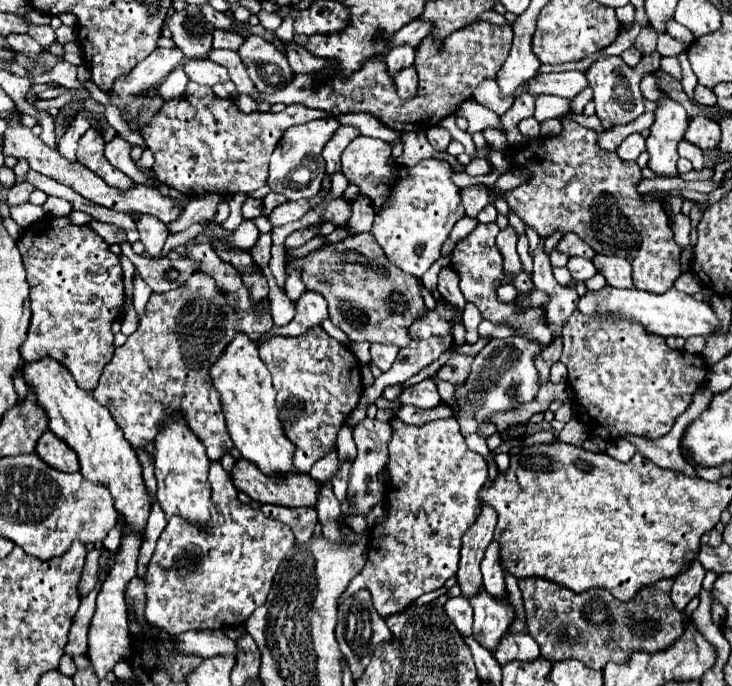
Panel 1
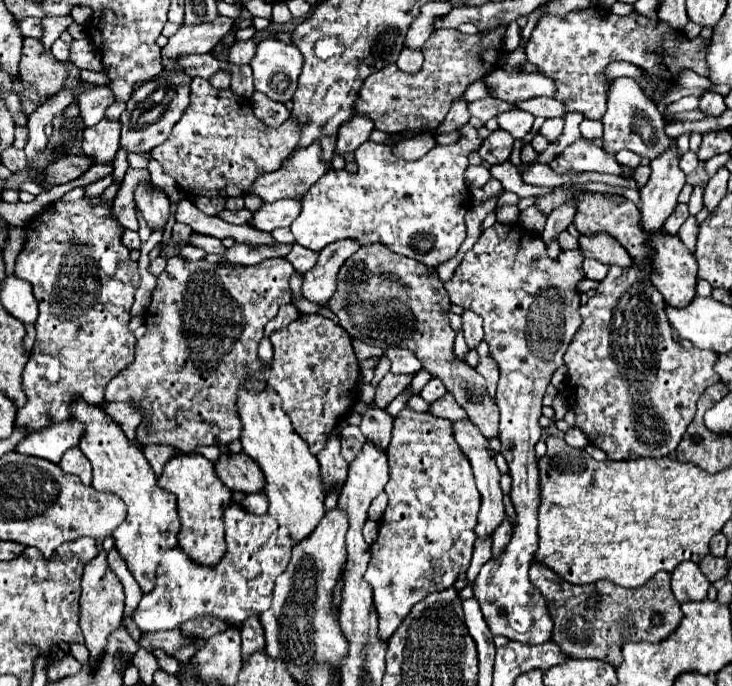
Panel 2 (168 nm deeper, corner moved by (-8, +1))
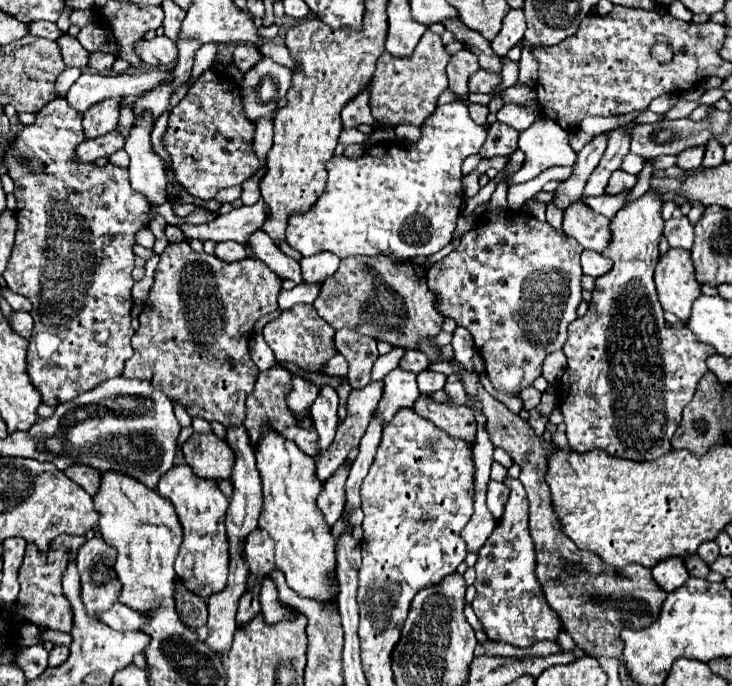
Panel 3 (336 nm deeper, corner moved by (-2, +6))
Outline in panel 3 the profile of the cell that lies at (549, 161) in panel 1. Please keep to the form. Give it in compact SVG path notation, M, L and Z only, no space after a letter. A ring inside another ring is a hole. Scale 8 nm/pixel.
M668 249L658 257L654 283L664 311L674 313L682 323L690 317L690 307L700 295L700 285L694 277L690 251Z

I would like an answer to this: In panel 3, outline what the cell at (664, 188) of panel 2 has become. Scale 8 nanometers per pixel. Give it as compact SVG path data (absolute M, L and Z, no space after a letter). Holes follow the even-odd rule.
M648 189L640 199L626 203L616 213L616 217L612 219L612 225L610 225L612 227L612 241L606 247L606 251L602 253L602 255L606 255L606 259L612 261L612 269L606 275L602 275L602 277L596 279L588 313L584 317L576 319L574 323L570 323L570 327L568 327L568 341L562 347L562 351L564 351L566 359L568 359L568 367L566 367L566 373L562 375L562 381L560 381L560 387L562 387L562 391L560 391L560 411L562 411L564 423L566 423L568 443L578 453L602 449L608 455L626 457L626 459L632 459L632 461L650 461L650 459L658 459L658 457L670 453L672 451L670 439L672 439L672 435L674 435L674 431L676 431L676 427L678 427L678 423L682 419L682 409L690 403L690 399L694 397L694 391L696 391L702 375L706 375L706 371L708 371L706 359L716 353L710 345L704 345L704 343L696 341L696 337L692 335L690 329L672 329L672 327L668 327L664 323L664 311L660 307L660 301L658 301L658 295L656 295L656 287L654 287L654 279L652 279L652 273L654 273L654 267L656 267L656 259L660 255L658 243L660 243L662 227L664 227L662 205L664 205L662 195L658 191L654 191L654 189Z

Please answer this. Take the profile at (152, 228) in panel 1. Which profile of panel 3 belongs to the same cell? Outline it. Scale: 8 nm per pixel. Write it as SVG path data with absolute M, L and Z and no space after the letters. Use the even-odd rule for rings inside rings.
M144 113L144 117L132 127L124 151L130 155L128 173L134 191L142 193L150 205L162 205L168 201L166 173L160 157L152 151L150 127L152 127L152 117Z

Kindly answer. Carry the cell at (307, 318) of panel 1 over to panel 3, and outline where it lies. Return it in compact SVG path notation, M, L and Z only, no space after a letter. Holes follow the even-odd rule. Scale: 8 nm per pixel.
M318 253L318 255L312 255L312 257L302 257L300 265L302 265L304 283L322 285L324 279L328 279L330 275L336 273L336 269L340 265L340 259L338 259L338 255Z

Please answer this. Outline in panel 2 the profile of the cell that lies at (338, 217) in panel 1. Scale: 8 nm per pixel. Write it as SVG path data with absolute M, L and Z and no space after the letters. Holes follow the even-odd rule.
M472 124L458 130L458 142L434 146L418 160L396 158L390 146L360 146L354 156L358 172L328 170L302 198L302 212L292 222L296 242L320 252L344 238L368 244L384 244L392 252L414 258L426 266L438 266L452 258L466 238L464 214L470 208L464 172L468 154L482 146L484 138Z

